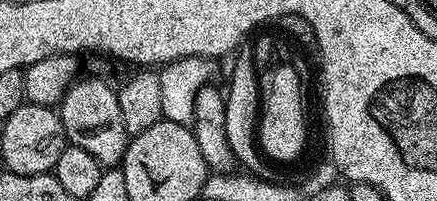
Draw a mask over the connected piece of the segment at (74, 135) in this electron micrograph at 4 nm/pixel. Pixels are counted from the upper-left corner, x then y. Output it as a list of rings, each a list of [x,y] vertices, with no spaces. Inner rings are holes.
[[[82,77],[68,86],[58,106],[67,144],[82,147],[82,151],[94,155],[101,167],[119,166],[124,160],[130,134],[123,122],[117,90],[111,89],[100,77]]]

